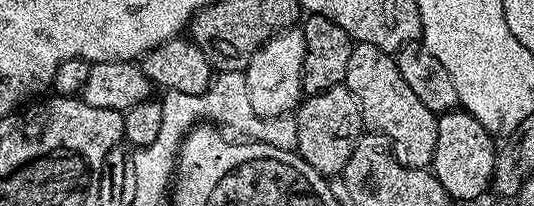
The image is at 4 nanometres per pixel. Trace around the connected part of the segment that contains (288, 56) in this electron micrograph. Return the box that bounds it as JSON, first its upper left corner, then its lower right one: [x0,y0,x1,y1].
[243,28,305,117]

